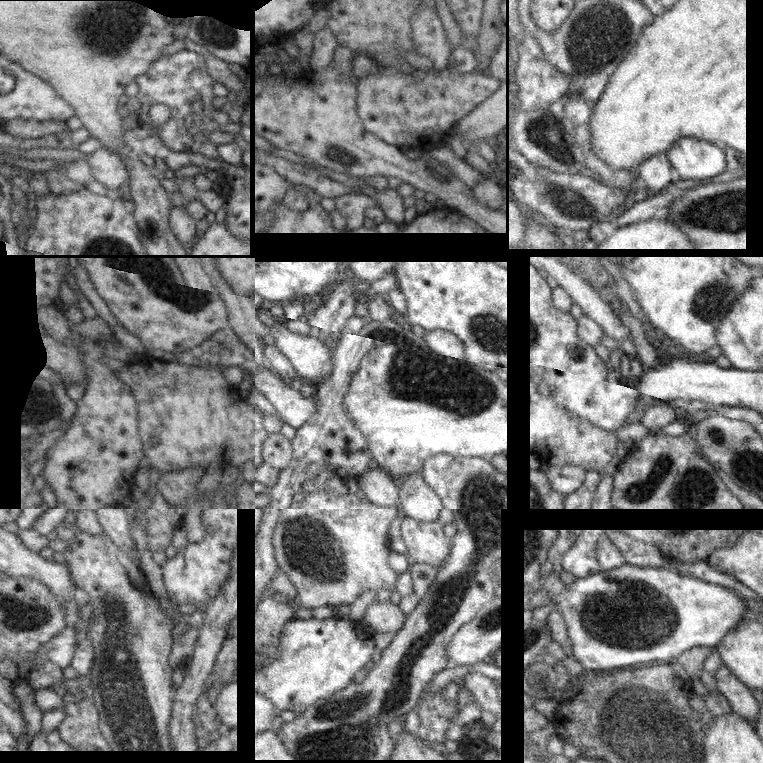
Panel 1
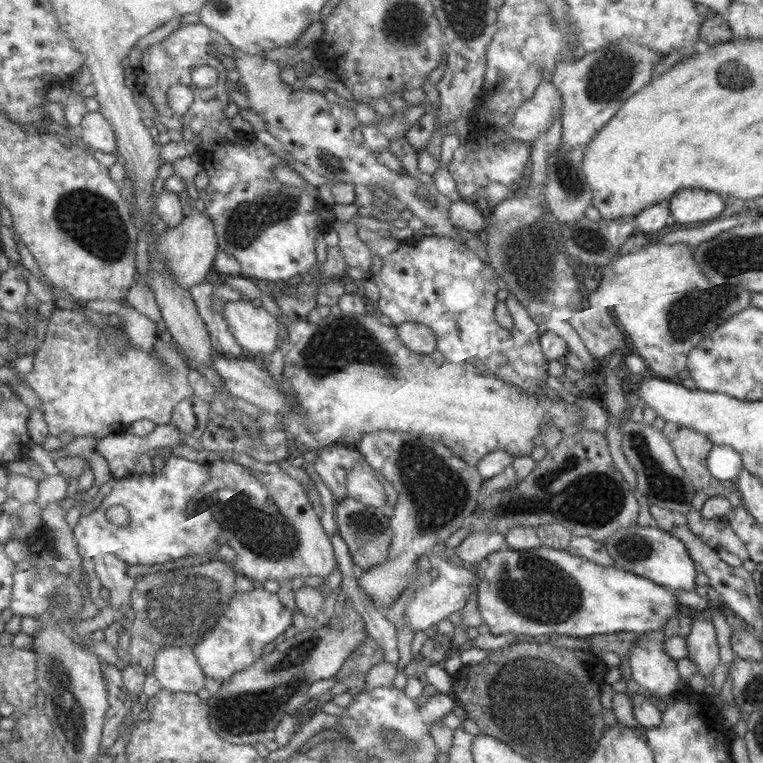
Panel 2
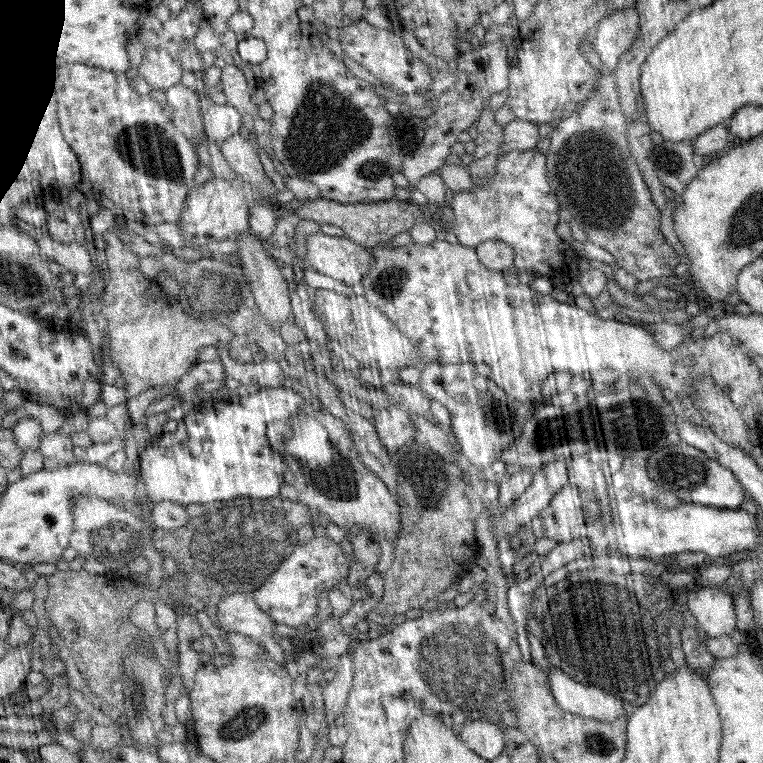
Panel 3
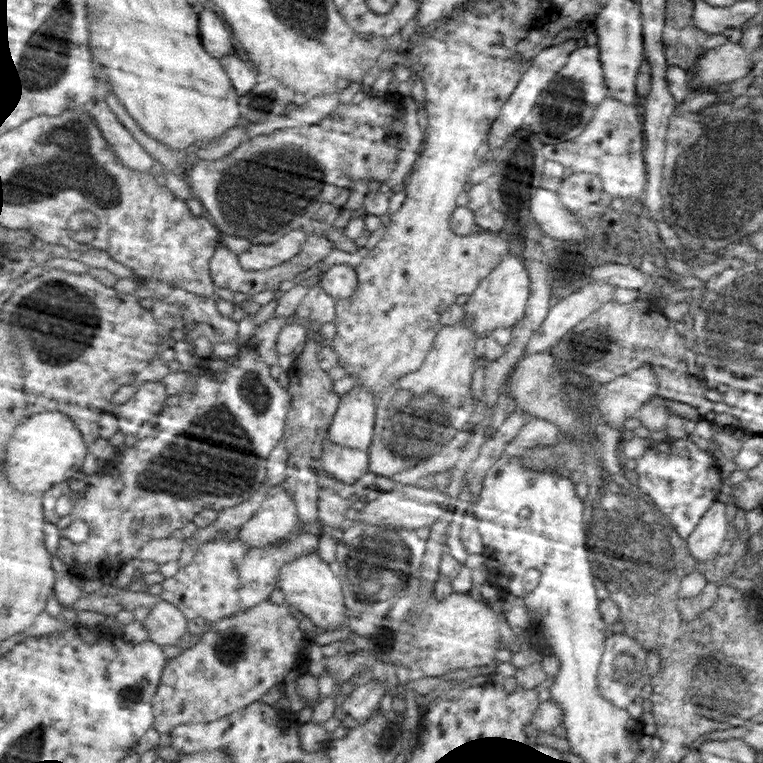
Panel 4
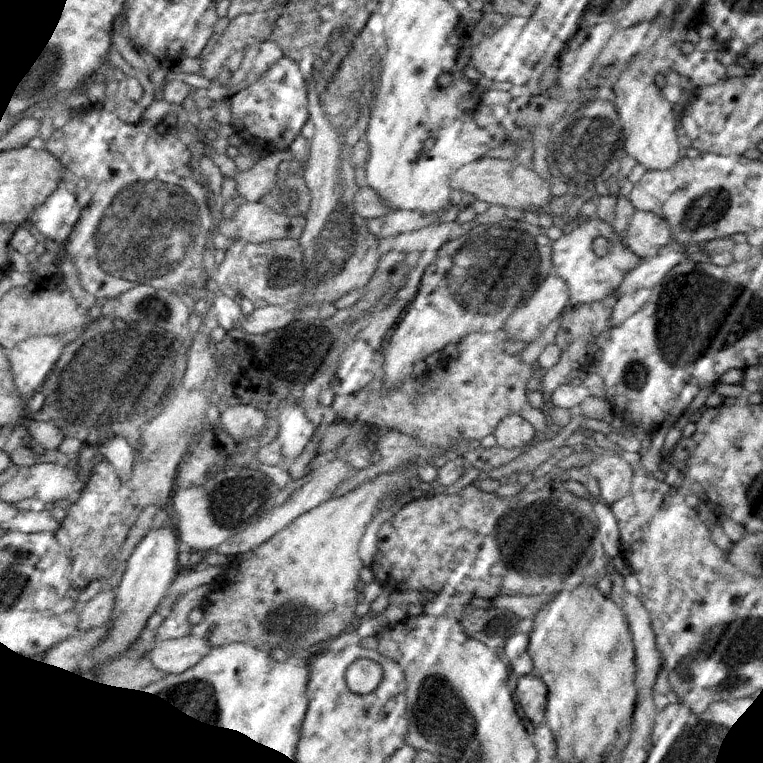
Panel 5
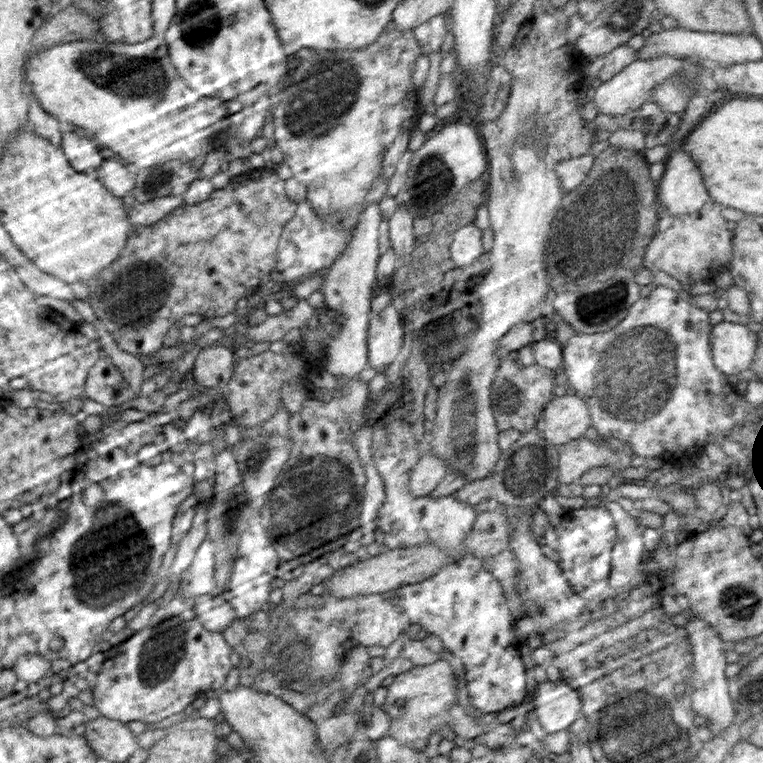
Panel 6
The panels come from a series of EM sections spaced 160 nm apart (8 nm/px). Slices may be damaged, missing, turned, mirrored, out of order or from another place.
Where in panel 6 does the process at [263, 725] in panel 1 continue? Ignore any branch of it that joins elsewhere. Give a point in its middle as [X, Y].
[626, 560]

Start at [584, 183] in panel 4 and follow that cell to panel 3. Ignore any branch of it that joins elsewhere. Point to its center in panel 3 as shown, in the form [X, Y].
[582, 475]

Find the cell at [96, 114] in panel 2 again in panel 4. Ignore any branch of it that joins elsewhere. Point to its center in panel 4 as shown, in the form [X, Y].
[166, 623]

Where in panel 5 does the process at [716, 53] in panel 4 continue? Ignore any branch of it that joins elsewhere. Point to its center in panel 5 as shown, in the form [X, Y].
[49, 482]

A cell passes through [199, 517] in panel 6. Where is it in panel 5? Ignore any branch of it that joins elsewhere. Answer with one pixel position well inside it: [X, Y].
[647, 273]

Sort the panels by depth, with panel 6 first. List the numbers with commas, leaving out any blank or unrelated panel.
6, 5, 4, 3, 2, 1

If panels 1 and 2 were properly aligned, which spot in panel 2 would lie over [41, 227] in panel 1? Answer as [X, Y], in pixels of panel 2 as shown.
[29, 175]

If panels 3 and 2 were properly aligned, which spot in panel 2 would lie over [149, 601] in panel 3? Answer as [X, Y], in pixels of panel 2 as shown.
[91, 660]

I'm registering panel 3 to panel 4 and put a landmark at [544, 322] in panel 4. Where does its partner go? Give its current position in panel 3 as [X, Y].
[461, 455]

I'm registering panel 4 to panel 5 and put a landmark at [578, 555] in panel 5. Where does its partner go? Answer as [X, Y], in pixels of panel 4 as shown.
[229, 191]

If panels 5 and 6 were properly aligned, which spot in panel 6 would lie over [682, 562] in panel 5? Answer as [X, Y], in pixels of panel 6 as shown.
[8, 336]

